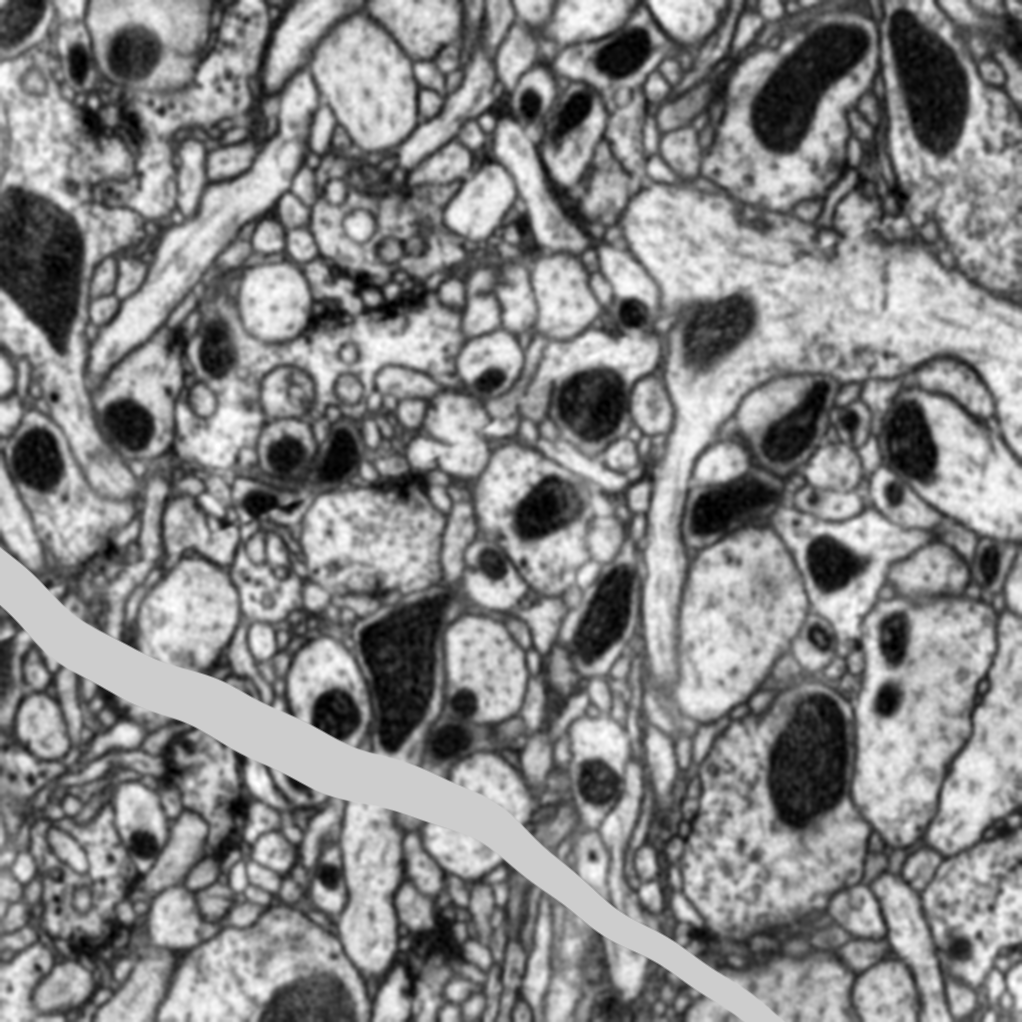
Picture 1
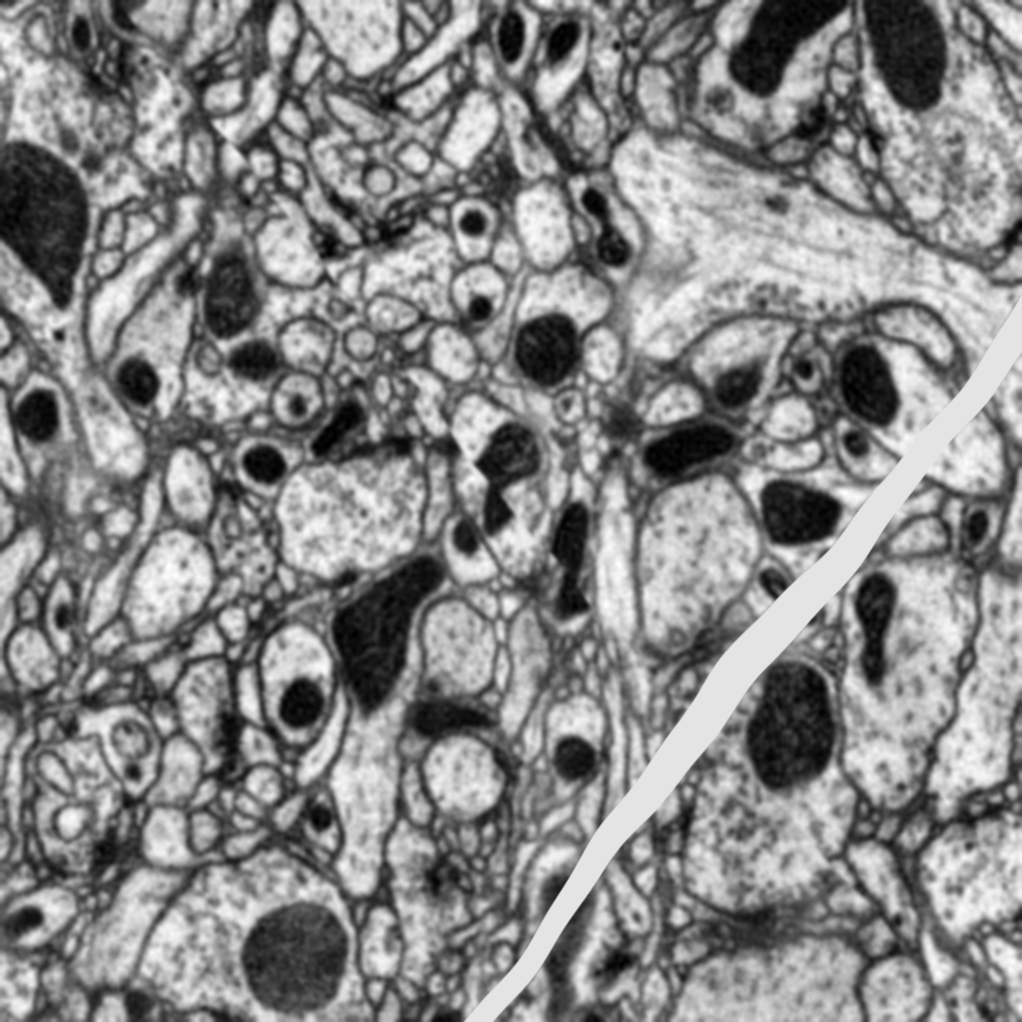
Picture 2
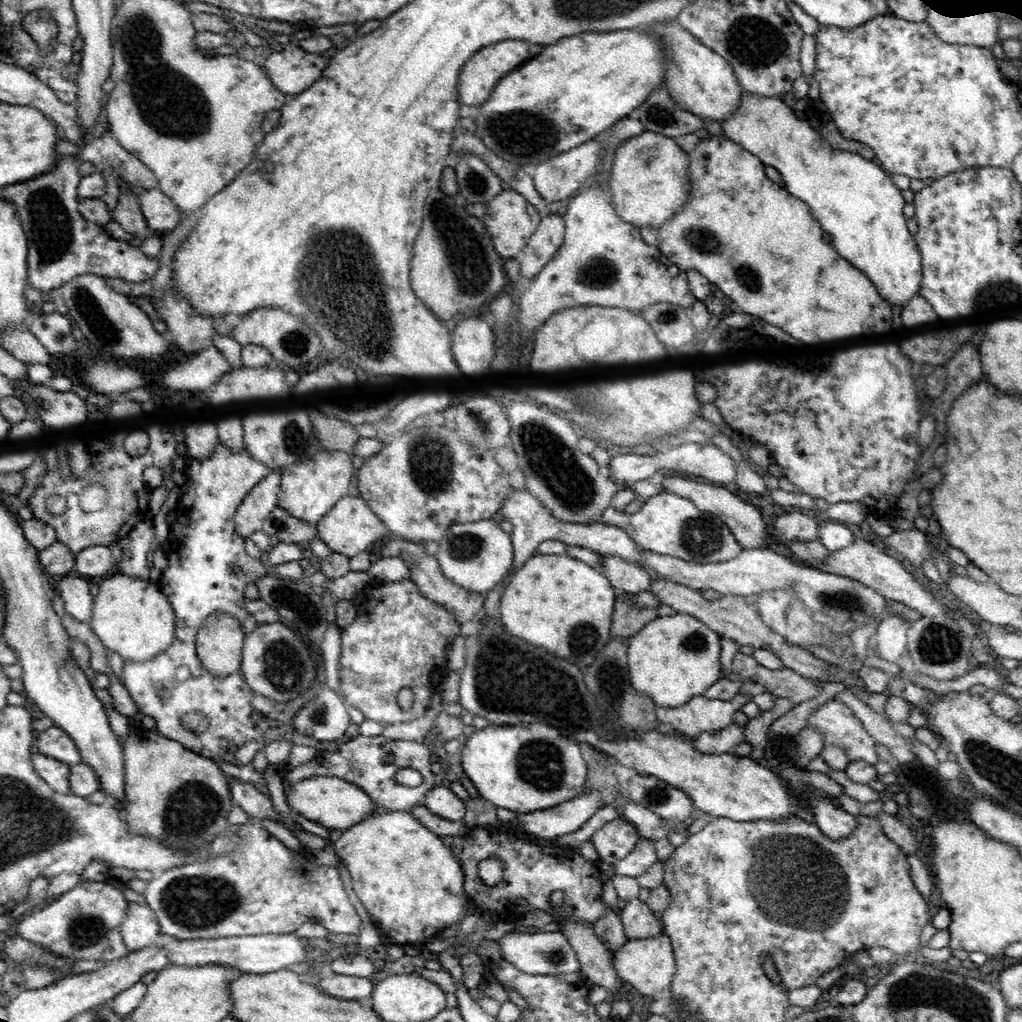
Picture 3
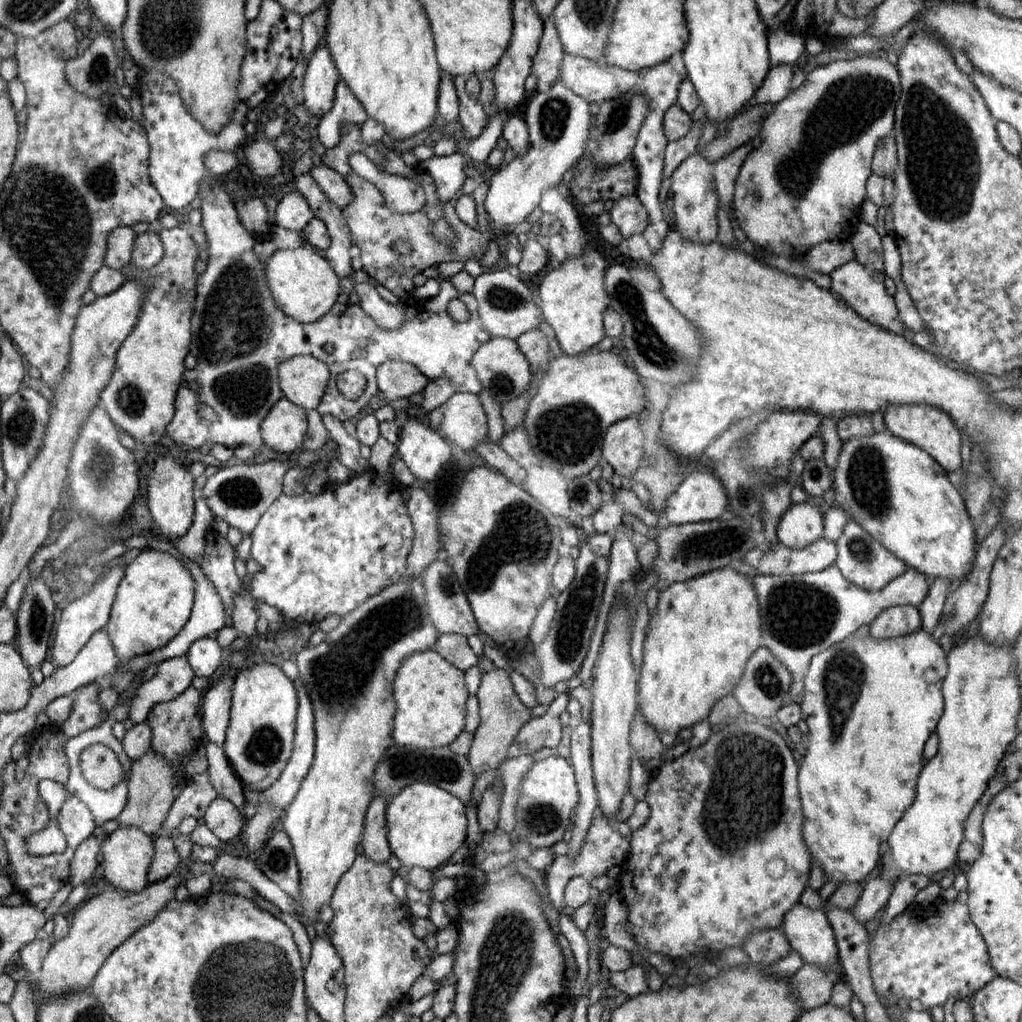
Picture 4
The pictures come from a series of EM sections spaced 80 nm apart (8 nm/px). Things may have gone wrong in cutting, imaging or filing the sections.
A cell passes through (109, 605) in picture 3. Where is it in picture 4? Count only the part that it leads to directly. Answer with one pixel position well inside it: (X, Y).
(304, 285)

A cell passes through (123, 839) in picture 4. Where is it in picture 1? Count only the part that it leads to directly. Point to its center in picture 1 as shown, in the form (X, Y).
(175, 923)

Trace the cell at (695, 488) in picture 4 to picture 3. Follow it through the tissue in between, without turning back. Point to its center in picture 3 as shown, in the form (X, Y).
(474, 345)

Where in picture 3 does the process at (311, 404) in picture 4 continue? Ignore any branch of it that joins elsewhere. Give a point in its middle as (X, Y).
(221, 641)

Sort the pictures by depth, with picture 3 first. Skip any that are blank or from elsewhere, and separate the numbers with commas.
3, 1, 2, 4

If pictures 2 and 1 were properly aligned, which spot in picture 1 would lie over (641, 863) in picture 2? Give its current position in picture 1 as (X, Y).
(646, 875)

